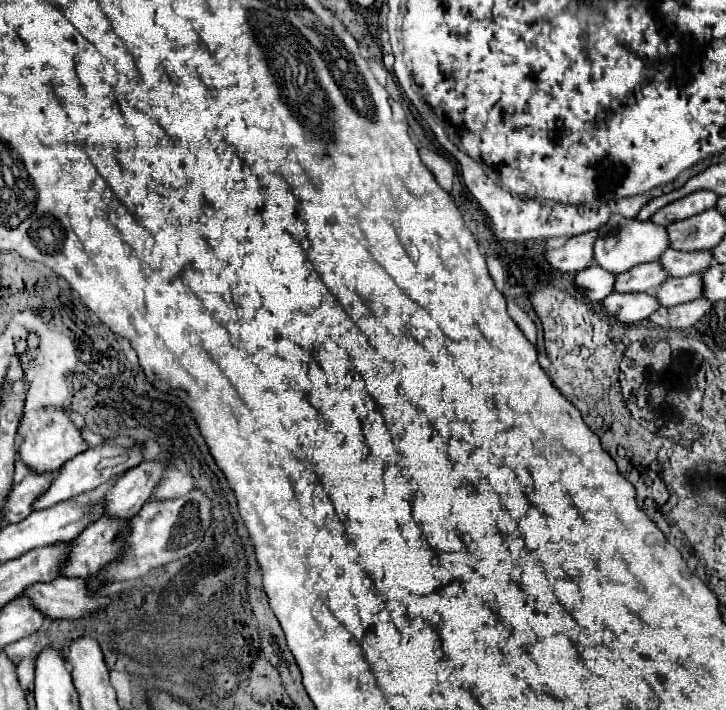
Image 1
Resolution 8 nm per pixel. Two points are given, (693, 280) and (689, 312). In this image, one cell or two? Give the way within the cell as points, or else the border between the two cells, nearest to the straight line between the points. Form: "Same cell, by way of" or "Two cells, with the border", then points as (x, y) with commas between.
Two cells, with the border (659, 307), (673, 307), (674, 305), (681, 305), (682, 303), (689, 303), (690, 301), (694, 301), (694, 299), (702, 298)

